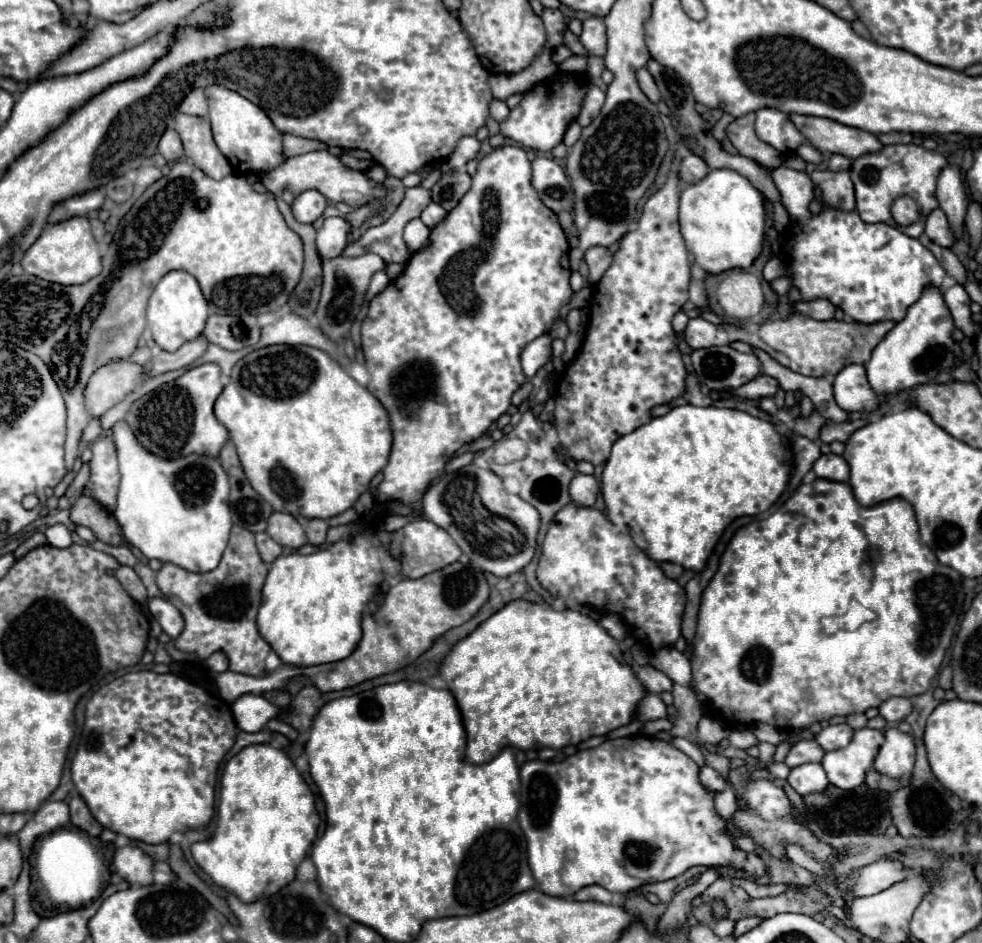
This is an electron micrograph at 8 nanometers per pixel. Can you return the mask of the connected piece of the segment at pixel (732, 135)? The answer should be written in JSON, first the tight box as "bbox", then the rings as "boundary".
{"bbox":[725,112,783,168],"boundary":[[[753,112],[737,118],[735,122],[731,122],[725,128],[727,138],[731,140],[731,144],[737,148],[737,152],[741,156],[751,158],[765,168],[777,168],[783,162],[783,156],[779,156],[779,152],[775,152],[775,148],[771,148],[769,144],[763,144],[755,136],[753,124],[755,124],[755,114]]]}

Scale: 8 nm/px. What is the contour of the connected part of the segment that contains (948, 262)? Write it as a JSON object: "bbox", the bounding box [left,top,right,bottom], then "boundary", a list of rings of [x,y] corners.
{"bbox":[923,238,965,284],"boundary":[[[923,238],[923,244],[935,254],[935,258],[941,262],[941,266],[947,270],[947,274],[949,274],[951,278],[955,278],[959,284],[965,282],[965,268],[963,268],[963,264],[957,260],[957,256],[955,256],[949,248],[937,246],[935,242],[925,240],[925,238]]]}

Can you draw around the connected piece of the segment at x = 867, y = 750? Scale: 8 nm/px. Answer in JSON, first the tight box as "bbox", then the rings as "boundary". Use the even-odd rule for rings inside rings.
{"bbox":[823,728,885,790],"boundary":[[[859,728],[853,732],[851,742],[845,748],[827,752],[823,758],[823,770],[833,786],[841,790],[855,790],[863,784],[865,772],[871,770],[871,764],[877,756],[879,746],[885,736],[881,730]]]}

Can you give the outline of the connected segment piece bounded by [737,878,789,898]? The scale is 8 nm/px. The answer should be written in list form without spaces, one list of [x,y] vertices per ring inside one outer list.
[[[737,880],[749,896],[775,896],[775,894],[781,894],[783,890],[787,890],[789,886],[783,886],[783,884],[775,884],[775,886],[761,886],[761,884],[755,884],[755,882],[749,882],[749,880]]]

